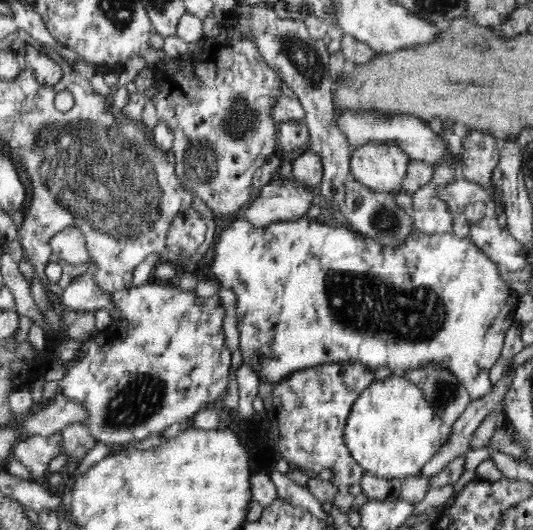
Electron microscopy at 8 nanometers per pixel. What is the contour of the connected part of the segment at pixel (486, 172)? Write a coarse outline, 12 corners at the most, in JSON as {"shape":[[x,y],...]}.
{"shape":[[481,132],[463,144],[460,176],[487,191],[495,214],[504,199],[493,171],[500,141]]}

